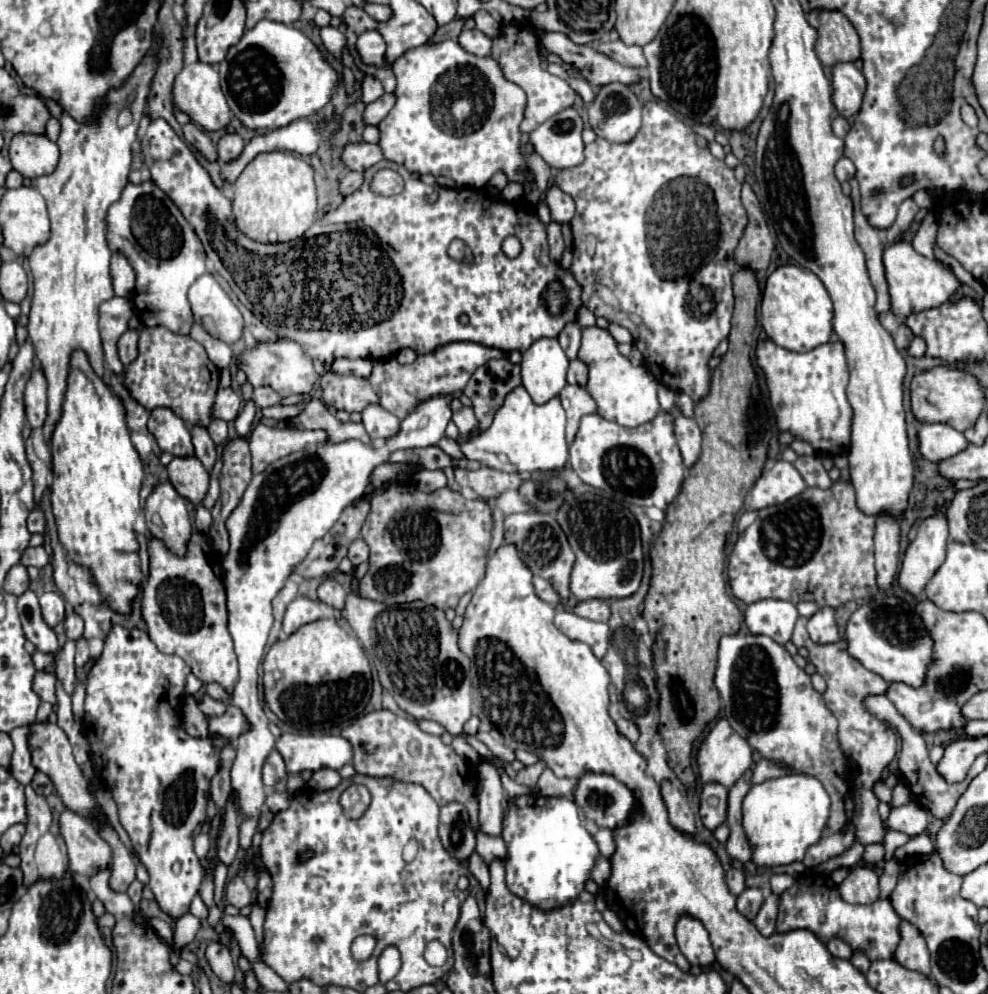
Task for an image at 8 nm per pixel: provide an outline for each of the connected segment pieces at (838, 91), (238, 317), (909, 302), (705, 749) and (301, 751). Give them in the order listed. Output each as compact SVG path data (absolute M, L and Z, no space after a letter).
M836 63L832 69L832 97L838 113L846 119L854 117L862 107L866 79L854 63Z
M204 273L192 283L188 289L188 301L196 323L200 323L212 337L218 337L224 343L240 339L244 329L242 313L212 273Z
M898 241L884 249L884 271L886 271L888 291L890 291L892 313L898 319L904 319L910 313L920 313L938 307L940 303L948 301L960 285L960 281L952 271L944 269L940 261L932 261L916 253L908 241Z
M720 719L700 743L696 765L702 783L722 783L730 789L752 765L752 749L726 719Z
M336 725L331 731L295 731L291 733L282 733L280 739L276 741L276 751L284 757L286 761L287 778L286 790L289 795L303 789L304 780L301 777L304 769L320 769L320 767L330 767L330 769L340 769L342 765L350 763L352 759L352 747L348 747L348 741L342 739L340 735L342 725Z

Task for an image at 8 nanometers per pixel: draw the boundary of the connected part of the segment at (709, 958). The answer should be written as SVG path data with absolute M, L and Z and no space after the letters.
M682 915L676 923L676 939L682 955L692 965L704 967L714 961L714 949L710 945L708 931L698 919L690 915Z

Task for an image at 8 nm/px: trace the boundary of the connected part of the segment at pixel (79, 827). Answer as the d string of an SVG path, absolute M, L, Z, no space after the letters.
M64 809L60 815L60 833L68 847L70 871L90 877L98 869L110 865L110 845L88 821L70 809Z

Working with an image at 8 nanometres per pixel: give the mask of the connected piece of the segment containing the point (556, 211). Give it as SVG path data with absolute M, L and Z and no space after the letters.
M552 185L548 191L546 191L546 199L544 203L548 205L550 209L550 215L552 215L552 221L556 223L570 223L572 217L574 217L574 201L570 195L564 195L556 185Z

